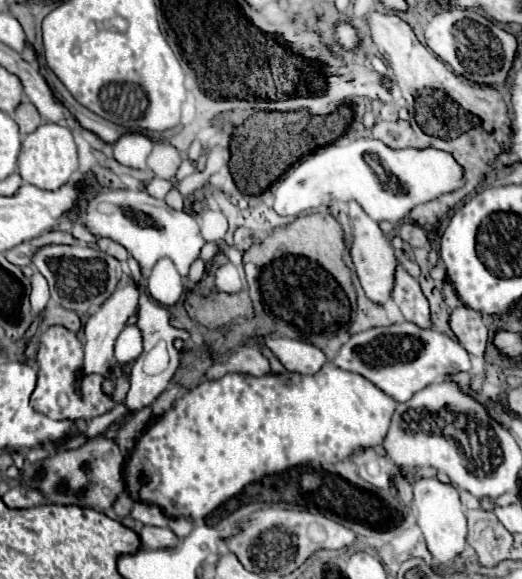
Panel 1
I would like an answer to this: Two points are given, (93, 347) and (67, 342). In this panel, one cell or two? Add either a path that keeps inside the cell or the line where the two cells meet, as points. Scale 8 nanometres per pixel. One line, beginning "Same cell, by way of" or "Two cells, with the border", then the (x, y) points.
Two cells, with the border (81, 338), (83, 343), (83, 364), (82, 367), (77, 371), (76, 384), (81, 383), (81, 379), (84, 376), (94, 374), (104, 376)

